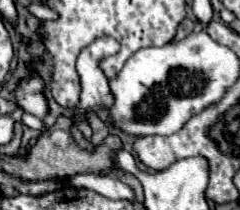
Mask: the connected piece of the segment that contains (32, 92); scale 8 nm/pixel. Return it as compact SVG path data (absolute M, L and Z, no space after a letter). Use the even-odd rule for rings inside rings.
M39 77L23 79L17 89L17 105L39 119L43 119L49 111L45 95L41 91L43 91L43 81Z

